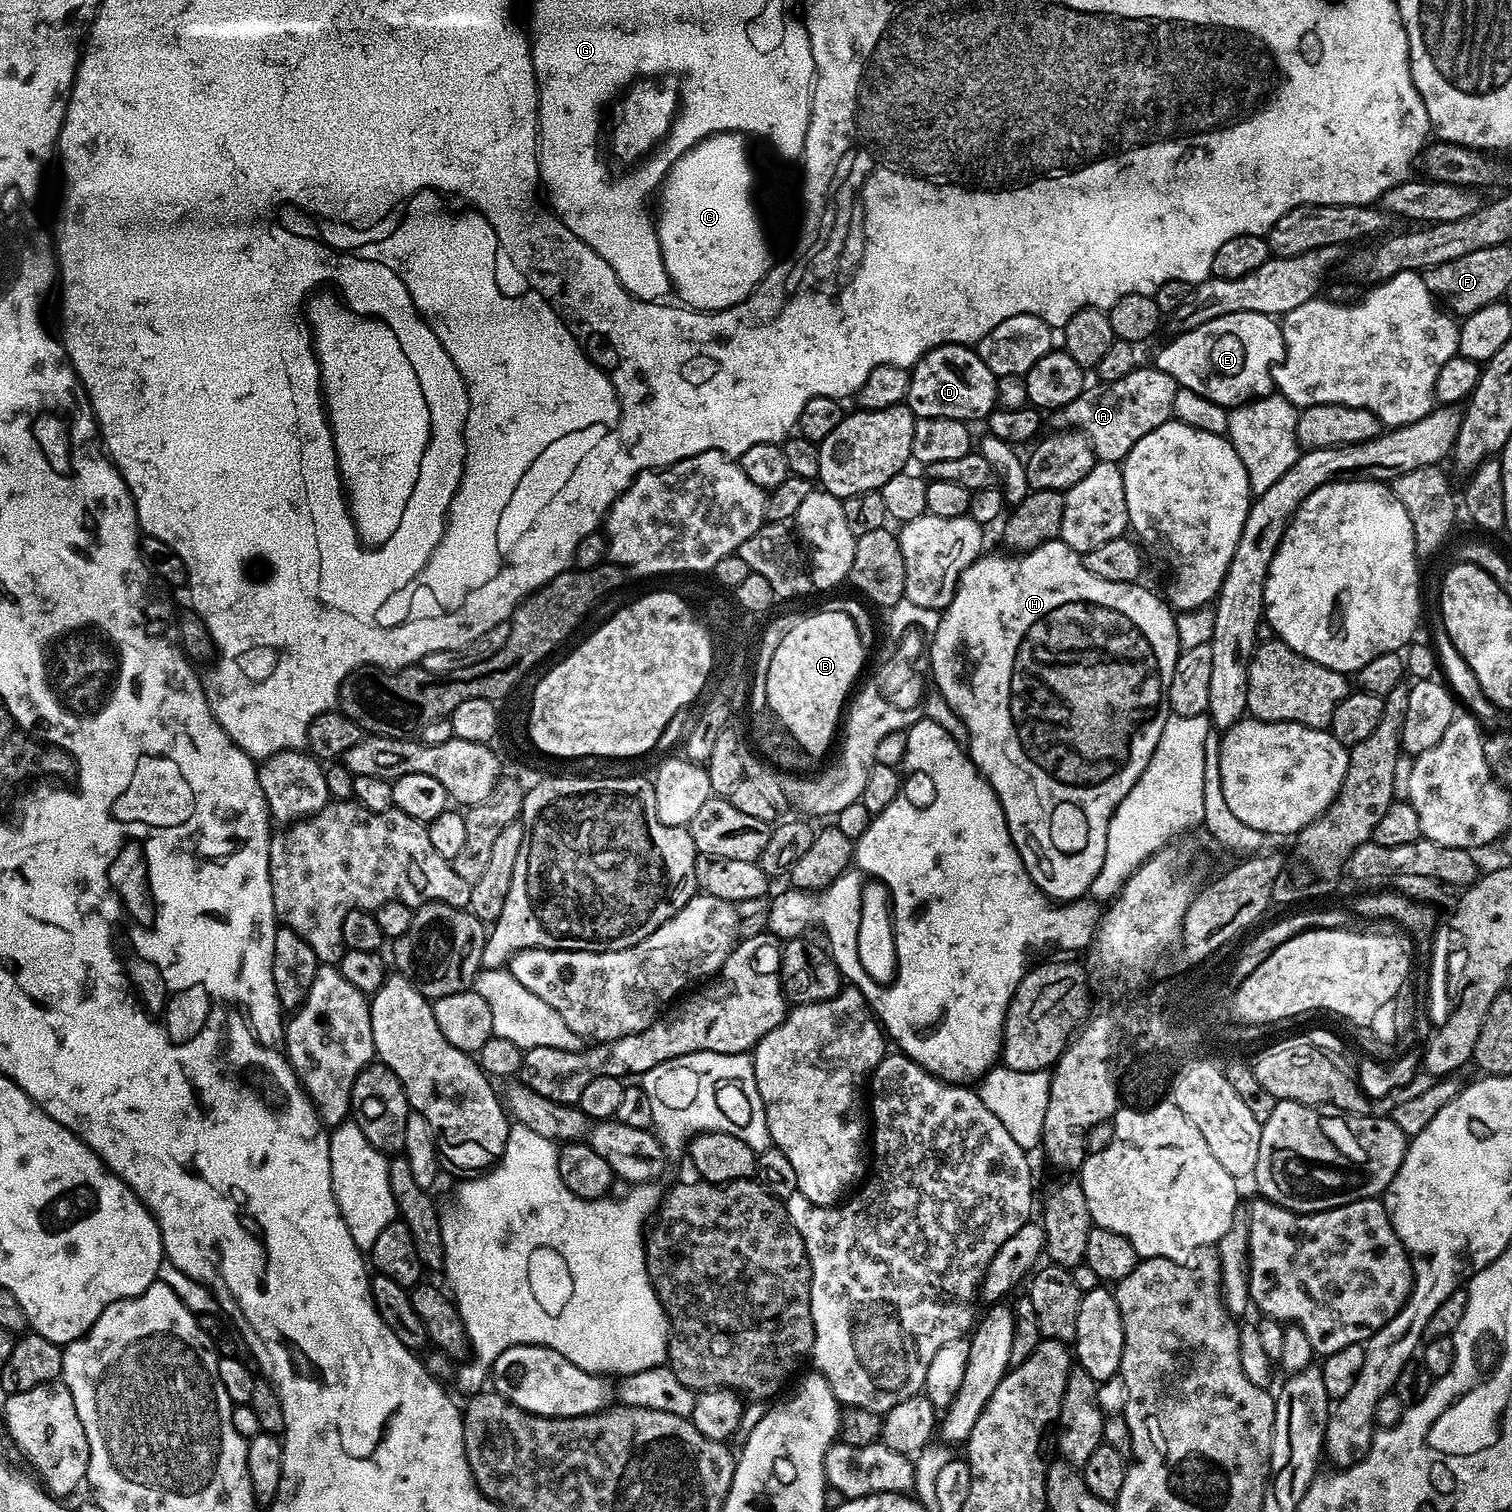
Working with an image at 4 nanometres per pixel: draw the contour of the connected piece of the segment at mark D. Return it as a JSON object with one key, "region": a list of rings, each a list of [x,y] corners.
{"region":[[[943,344],[937,348],[931,348],[922,359],[911,365],[912,378],[908,387],[908,399],[906,401],[909,410],[918,418],[954,418],[965,422],[972,420],[983,421],[996,403],[996,381],[993,374],[975,347],[966,344]]]}

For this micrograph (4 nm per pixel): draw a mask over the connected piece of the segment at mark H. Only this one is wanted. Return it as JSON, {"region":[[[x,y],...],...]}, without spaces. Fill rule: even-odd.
{"region":[[[1057,538],[1055,540],[1047,540],[1042,546],[1031,548],[1028,552],[1019,554],[1004,554],[1008,556],[988,556],[989,554],[981,554],[975,562],[964,571],[954,598],[948,603],[948,607],[943,609],[938,628],[936,632],[931,633],[930,643],[926,648],[927,663],[932,663],[932,674],[930,670],[930,680],[932,678],[935,691],[942,694],[942,698],[946,698],[946,702],[950,702],[950,710],[954,710],[954,714],[958,714],[958,718],[962,718],[962,722],[966,722],[966,730],[968,731],[968,742],[966,751],[976,763],[976,771],[981,777],[992,787],[992,795],[998,798],[1000,807],[1004,811],[1004,817],[1008,823],[1010,830],[1010,838],[1012,844],[1018,850],[1020,860],[1026,866],[1028,871],[1027,876],[1032,880],[1033,884],[1040,887],[1041,892],[1053,902],[1071,902],[1087,897],[1093,891],[1096,879],[1098,878],[1098,870],[1102,870],[1102,858],[1106,858],[1106,830],[1110,826],[1110,818],[1114,814],[1114,810],[1118,806],[1118,802],[1122,802],[1122,798],[1126,798],[1126,794],[1130,794],[1130,786],[1134,786],[1134,782],[1138,782],[1138,778],[1142,778],[1142,770],[1146,770],[1146,762],[1150,762],[1150,754],[1154,754],[1154,746],[1158,746],[1158,738],[1162,736],[1162,726],[1166,726],[1167,716],[1170,709],[1168,707],[1168,695],[1170,694],[1170,676],[1174,674],[1174,666],[1176,659],[1181,654],[1181,646],[1178,642],[1178,634],[1176,633],[1176,616],[1173,609],[1170,607],[1167,599],[1163,595],[1155,596],[1148,588],[1143,588],[1143,583],[1127,584],[1126,582],[1106,582],[1106,578],[1098,578],[1098,574],[1090,574],[1090,570],[1086,570],[1081,555],[1072,550],[1070,546],[1066,546],[1064,541]]]}

